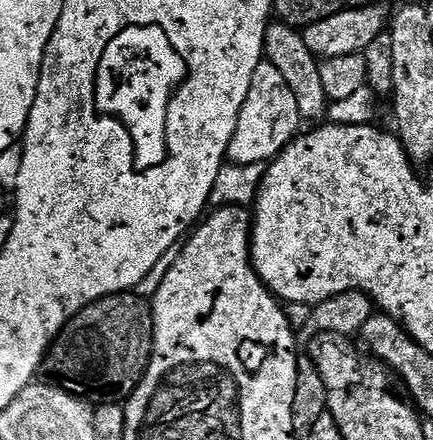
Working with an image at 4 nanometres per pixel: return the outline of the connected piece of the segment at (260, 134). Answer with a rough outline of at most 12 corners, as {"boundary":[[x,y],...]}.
{"boundary":[[277,66],[253,70],[227,160],[266,165],[300,135]]}

